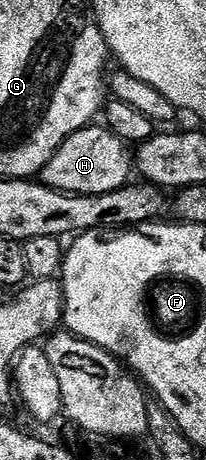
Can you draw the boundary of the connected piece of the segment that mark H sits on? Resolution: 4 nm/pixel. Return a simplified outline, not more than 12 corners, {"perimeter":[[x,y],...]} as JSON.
{"perimeter":[[99,123],[69,135],[44,185],[105,195],[133,177],[127,142]]}

